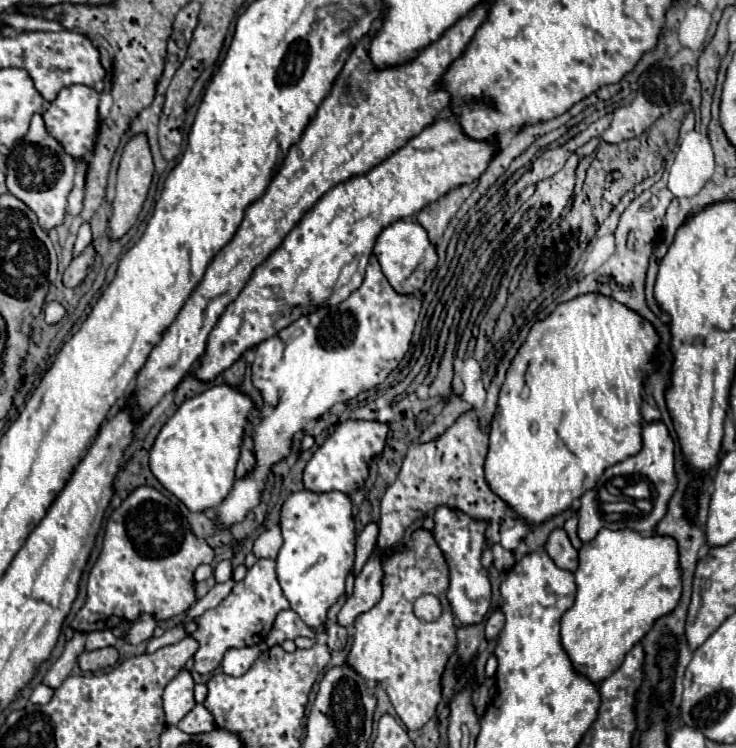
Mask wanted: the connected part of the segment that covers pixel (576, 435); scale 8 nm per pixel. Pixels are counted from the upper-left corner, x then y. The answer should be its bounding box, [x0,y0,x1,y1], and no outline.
[484,293,658,527]

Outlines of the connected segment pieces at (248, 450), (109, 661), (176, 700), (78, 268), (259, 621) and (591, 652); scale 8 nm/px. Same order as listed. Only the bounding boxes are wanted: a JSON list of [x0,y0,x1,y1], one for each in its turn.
[[236,435,256,479],[78,647,118,671],[164,671,194,725],[64,245,96,287],[192,559,290,675],[560,529,682,685]]

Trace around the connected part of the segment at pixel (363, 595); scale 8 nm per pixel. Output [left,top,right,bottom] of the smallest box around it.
[338,549,384,627]

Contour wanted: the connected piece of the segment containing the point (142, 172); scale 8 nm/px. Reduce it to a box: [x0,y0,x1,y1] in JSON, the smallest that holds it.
[106,133,154,239]

